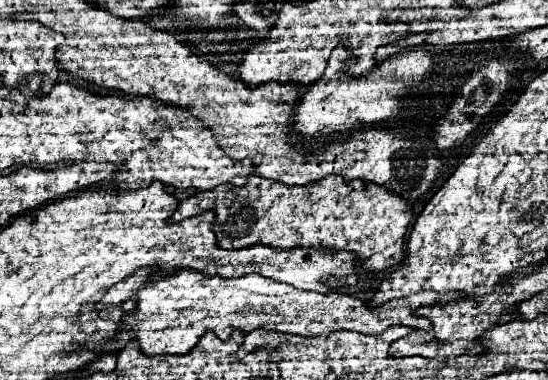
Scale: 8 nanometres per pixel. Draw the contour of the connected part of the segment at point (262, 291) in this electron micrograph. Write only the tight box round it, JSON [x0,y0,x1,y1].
[97,269,431,355]

